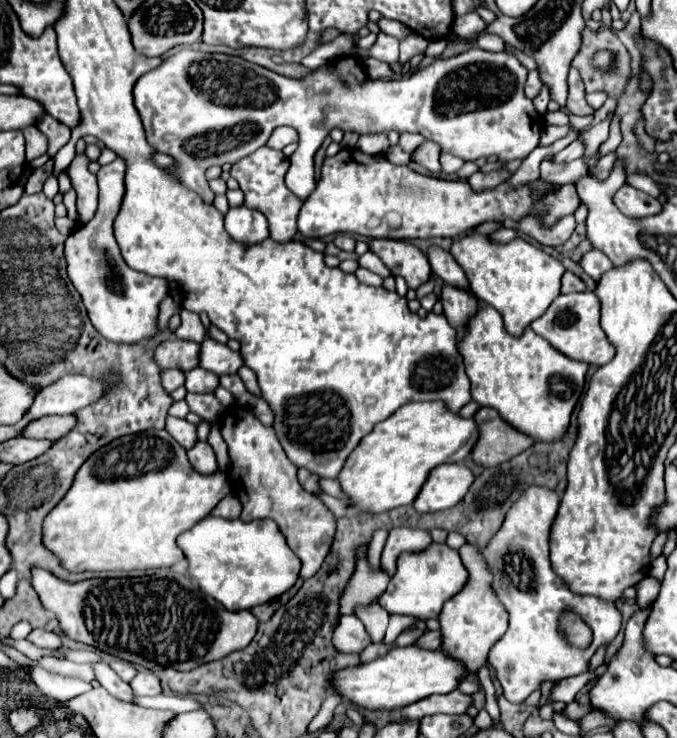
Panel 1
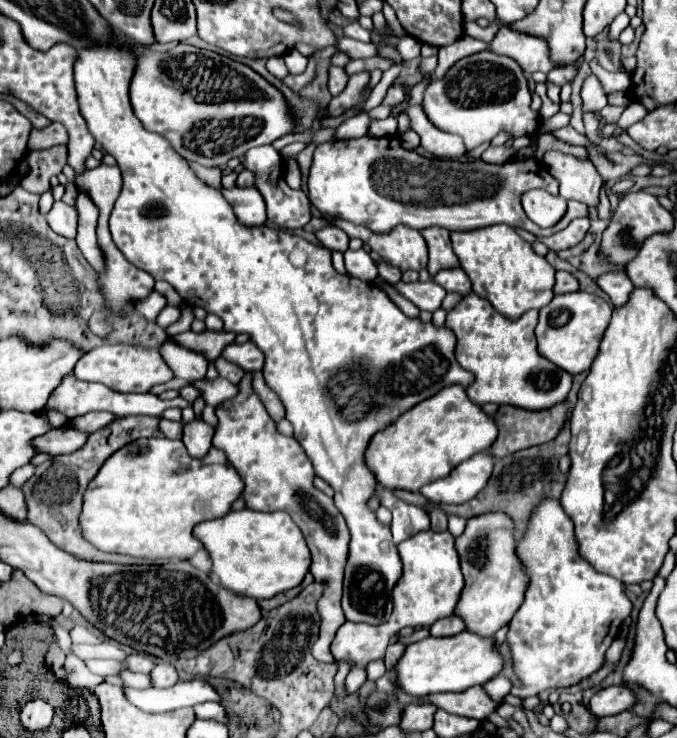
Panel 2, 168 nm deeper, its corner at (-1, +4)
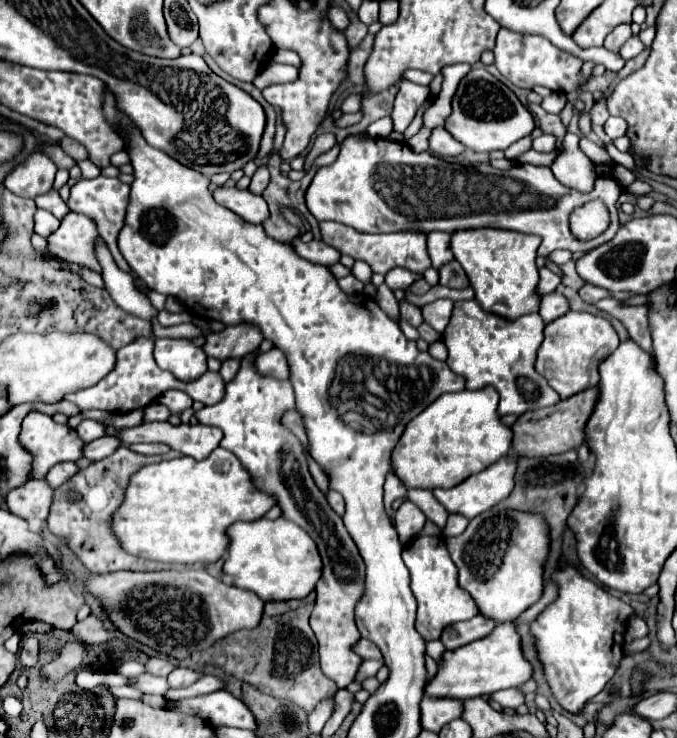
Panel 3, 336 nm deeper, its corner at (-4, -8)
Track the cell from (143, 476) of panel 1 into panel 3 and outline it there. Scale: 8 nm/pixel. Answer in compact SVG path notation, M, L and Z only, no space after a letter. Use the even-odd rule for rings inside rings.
M215 448L209 458L197 462L193 458L177 458L159 464L149 464L131 476L129 488L121 508L115 512L113 530L121 546L135 556L157 560L157 562L177 562L177 564L195 564L195 562L217 562L229 546L227 528L233 522L247 522L263 518L277 504L275 496L261 492L253 476L243 468L237 456L225 448Z

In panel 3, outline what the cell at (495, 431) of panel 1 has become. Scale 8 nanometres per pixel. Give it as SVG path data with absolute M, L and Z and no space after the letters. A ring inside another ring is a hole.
M587 388L567 400L559 400L555 406L529 410L513 424L513 452L517 456L551 456L563 454L567 450L579 448L585 442L585 424L595 408L595 400L599 396L597 388Z

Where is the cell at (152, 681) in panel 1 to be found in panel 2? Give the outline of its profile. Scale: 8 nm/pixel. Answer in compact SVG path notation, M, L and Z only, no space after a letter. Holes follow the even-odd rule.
M162 662L162 664L156 664L150 672L150 678L152 678L152 686L156 688L168 688L172 684L178 682L178 674L176 674L176 668L168 662Z

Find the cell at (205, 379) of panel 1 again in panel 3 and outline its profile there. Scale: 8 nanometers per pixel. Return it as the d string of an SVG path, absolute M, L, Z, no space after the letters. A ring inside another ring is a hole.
M157 338L155 360L159 368L169 370L179 380L195 380L207 370L207 356L191 340Z

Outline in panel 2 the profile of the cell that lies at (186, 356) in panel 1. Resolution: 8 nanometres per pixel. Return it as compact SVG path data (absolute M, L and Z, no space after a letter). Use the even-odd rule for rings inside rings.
M182 332L182 334L176 334L176 336L170 336L172 342L188 348L188 350L194 350L194 352L200 352L206 356L208 362L214 362L222 348L226 344L232 344L234 342L234 336L232 332L202 332L202 334L196 334L196 332Z

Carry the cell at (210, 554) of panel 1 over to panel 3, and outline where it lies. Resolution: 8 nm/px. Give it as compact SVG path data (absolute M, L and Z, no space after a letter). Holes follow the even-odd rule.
M287 518L235 522L227 534L231 538L223 572L235 578L235 586L255 592L265 602L305 598L311 590L315 590L315 584L321 578L321 556L311 536L295 522Z

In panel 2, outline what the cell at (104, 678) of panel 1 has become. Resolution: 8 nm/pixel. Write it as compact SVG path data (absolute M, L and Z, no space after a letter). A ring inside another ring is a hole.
M188 680L188 682L176 682L170 688L130 688L124 686L124 694L128 696L128 700L146 712L168 712L168 710L176 710L176 708L184 708L184 706L194 706L206 700L214 700L218 702L216 690L204 682L204 680Z

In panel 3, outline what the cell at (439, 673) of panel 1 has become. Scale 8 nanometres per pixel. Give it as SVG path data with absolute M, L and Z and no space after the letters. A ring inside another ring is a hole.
M503 622L489 636L481 640L475 640L457 650L447 650L443 654L443 662L439 664L437 676L427 684L427 694L439 698L467 700L483 694L493 694L503 688L517 688L527 680L531 680L531 676L533 676L533 666L523 656L521 636L515 624Z

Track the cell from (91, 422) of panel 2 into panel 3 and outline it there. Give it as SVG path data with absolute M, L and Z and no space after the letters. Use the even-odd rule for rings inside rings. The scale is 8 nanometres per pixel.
M149 422L135 428L121 428L117 438L127 446L135 442L159 442L195 460L205 460L219 446L223 432L203 424L173 426L169 422Z

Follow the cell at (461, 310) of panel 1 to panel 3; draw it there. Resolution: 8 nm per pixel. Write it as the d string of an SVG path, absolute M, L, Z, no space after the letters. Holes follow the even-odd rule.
M451 260L439 268L439 284L449 286L449 288L467 288L469 280L467 274L463 272L461 264L457 260Z

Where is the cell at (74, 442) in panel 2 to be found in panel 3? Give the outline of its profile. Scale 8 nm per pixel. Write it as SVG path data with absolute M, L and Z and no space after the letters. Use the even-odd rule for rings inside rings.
M101 436L85 446L85 458L101 460L105 456L111 456L111 452L115 452L119 446L121 442L115 436Z

